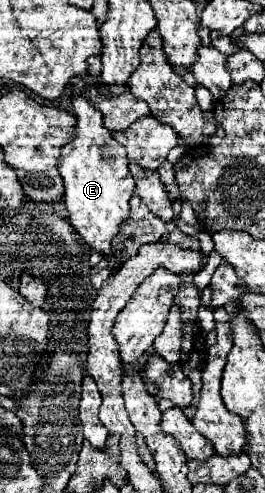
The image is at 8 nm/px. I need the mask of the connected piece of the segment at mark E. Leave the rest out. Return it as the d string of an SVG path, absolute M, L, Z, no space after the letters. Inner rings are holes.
M84 97L74 99L76 113L76 137L64 145L62 155L58 159L58 171L64 179L66 195L64 203L68 209L70 223L78 231L78 235L90 245L90 249L98 251L108 259L108 269L116 273L122 263L112 253L112 239L120 233L122 223L130 215L130 197L134 191L134 181L128 171L128 157L124 147L114 141L112 133L102 125L102 115L94 109Z

